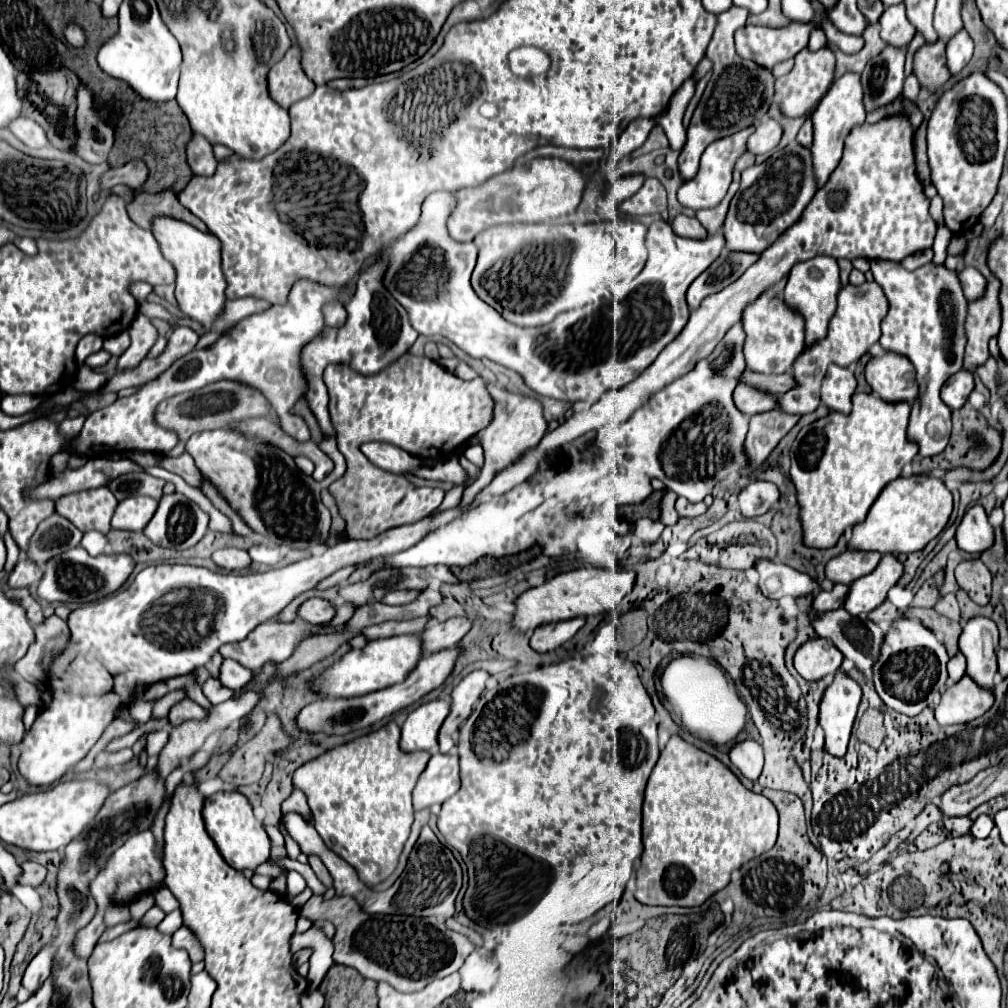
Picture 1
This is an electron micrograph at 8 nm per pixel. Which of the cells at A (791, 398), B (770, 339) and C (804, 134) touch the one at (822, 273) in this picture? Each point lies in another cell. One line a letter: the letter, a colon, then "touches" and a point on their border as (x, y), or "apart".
A: touches (828, 322)
B: touches (800, 315)
C: apart

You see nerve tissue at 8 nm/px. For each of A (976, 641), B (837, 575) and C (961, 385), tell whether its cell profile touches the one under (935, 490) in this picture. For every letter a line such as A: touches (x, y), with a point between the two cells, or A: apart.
A: apart
B: touches (866, 550)
C: apart

